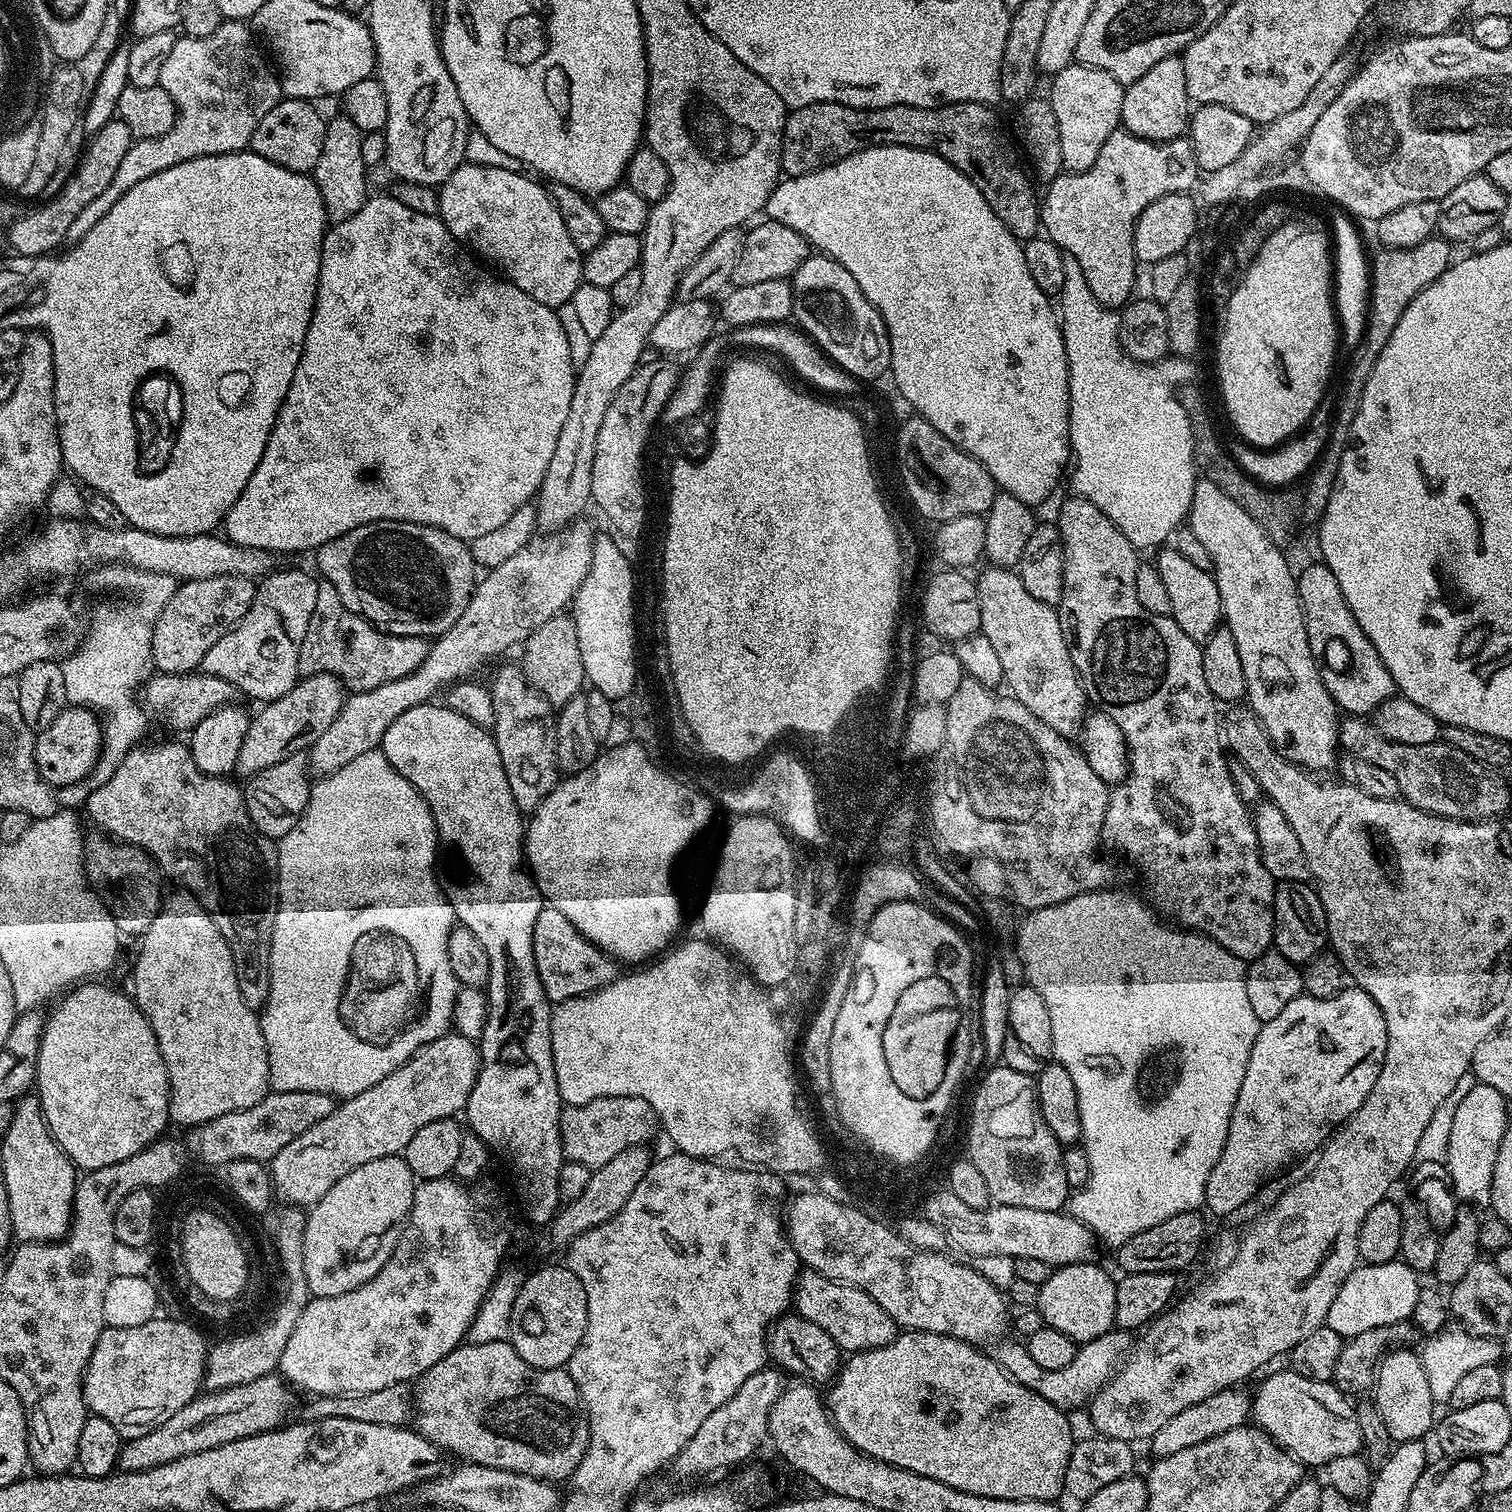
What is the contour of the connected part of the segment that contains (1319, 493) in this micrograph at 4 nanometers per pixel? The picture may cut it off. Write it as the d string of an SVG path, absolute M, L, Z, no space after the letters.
M1433 234L1422 242L1418 242L1418 246L1381 247L1380 253L1376 257L1374 255L1371 257L1371 291L1368 294L1367 324L1364 337L1360 346L1355 349L1356 357L1352 360L1352 369L1349 370L1348 381L1344 384L1344 397L1338 400L1338 411L1334 416L1335 427L1331 429L1331 443L1324 449L1322 459L1310 472L1312 481L1308 484L1308 500L1306 496L1307 515L1308 512L1313 518L1324 515L1326 502L1332 493L1332 483L1336 480L1340 459L1350 439L1352 419L1356 417L1362 390L1370 378L1374 362L1378 358L1382 346L1386 346L1386 342L1390 342L1390 334L1394 334L1394 326L1398 326L1398 318L1402 318L1406 306L1410 306L1410 302L1414 302L1416 295L1422 290L1426 290L1426 286L1430 286L1430 282L1438 279L1448 269L1448 265L1453 263L1452 248L1453 245L1443 236Z

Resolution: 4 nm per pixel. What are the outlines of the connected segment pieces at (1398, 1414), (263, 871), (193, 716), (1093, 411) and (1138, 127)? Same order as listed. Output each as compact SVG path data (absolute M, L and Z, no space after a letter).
M1408 1346L1397 1347L1380 1360L1375 1369L1374 1403L1386 1422L1386 1430L1390 1430L1396 1442L1424 1440L1427 1432L1429 1435L1434 1428L1434 1397L1430 1394L1433 1381L1426 1374L1423 1359L1411 1351L1413 1349Z
M148 743L132 748L126 758L122 758L122 766L90 794L86 805L88 816L100 827L97 829L111 839L142 848L167 879L169 876L172 880L180 880L184 887L181 889L212 915L214 926L218 926L222 938L226 938L230 946L238 990L242 990L246 1006L253 1010L263 1009L270 994L270 950L276 929L277 845L254 826L239 783L231 784L231 779L198 770L187 743Z
M203 670L184 672L181 676L165 672L152 674L142 685L143 707L153 717L156 715L166 727L184 734L191 733L198 726L198 722L206 718L206 714L214 714L214 710L224 708L227 704L236 704L237 700L238 693L233 684L226 682L226 678L206 674Z
M1065 255L1064 257L1065 280L1058 293L1058 319L1060 328L1064 331L1064 349L1068 359L1068 442L1070 445L1071 455L1076 460L1076 469L1072 472L1072 489L1071 491L1077 496L1082 496L1089 500L1126 538L1137 550L1152 548L1156 550L1165 543L1164 540L1173 535L1176 529L1181 527L1187 521L1188 513L1192 511L1192 499L1194 498L1194 486L1198 479L1198 469L1196 462L1192 458L1192 427L1188 421L1186 410L1182 410L1177 388L1185 382L1191 381L1192 377L1192 360L1188 358L1165 358L1157 360L1155 364L1139 364L1129 356L1124 355L1124 347L1120 345L1120 317L1111 308L1107 308L1094 294L1090 292L1090 286L1086 284L1086 278L1082 274L1082 266L1073 256Z
M1180 56L1162 58L1162 62L1150 66L1138 82L1127 85L1122 98L1120 123L1123 131L1133 132L1147 140L1179 140L1187 133L1190 119L1190 101L1186 94L1186 70Z

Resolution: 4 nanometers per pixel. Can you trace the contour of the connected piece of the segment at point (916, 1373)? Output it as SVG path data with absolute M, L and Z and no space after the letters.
M904 1330L897 1335L896 1339L892 1343L886 1346L878 1346L874 1350L866 1350L865 1352L853 1352L841 1363L840 1371L836 1374L836 1379L831 1381L830 1387L826 1392L826 1407L828 1415L832 1417L836 1428L841 1434L853 1444L859 1452L865 1452L870 1458L875 1460L881 1460L886 1462L890 1466L899 1468L901 1472L913 1472L919 1476L925 1476L926 1478L934 1478L934 1482L942 1482L946 1486L954 1486L954 1490L962 1490L963 1492L969 1492L975 1496L985 1496L986 1498L998 1498L999 1500L1051 1500L1053 1502L1059 1501L1064 1492L1064 1479L1066 1478L1066 1462L1070 1462L1070 1454L1072 1453L1072 1445L1074 1443L1074 1435L1072 1436L1072 1424L1067 1415L1061 1412L1050 1402L1046 1402L1046 1398L1042 1398L1042 1394L1034 1394L1034 1390L1026 1390L1026 1386L1022 1386L1014 1378L1010 1378L1007 1372L996 1363L995 1359L991 1355L988 1356L975 1344L969 1344L966 1340L959 1340L953 1336L947 1336L947 1334L938 1334L937 1332L913 1332L911 1330Z

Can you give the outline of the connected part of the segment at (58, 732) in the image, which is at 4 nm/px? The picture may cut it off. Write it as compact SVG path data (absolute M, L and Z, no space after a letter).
M65 706L49 728L39 729L34 758L38 774L53 789L59 790L78 783L92 772L102 747L102 720L97 713L75 706Z

